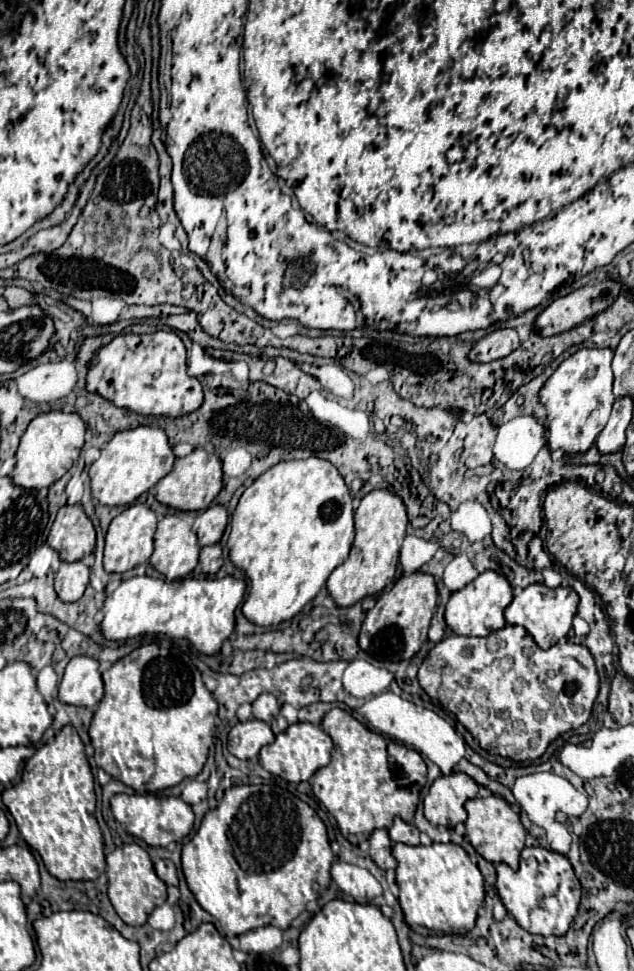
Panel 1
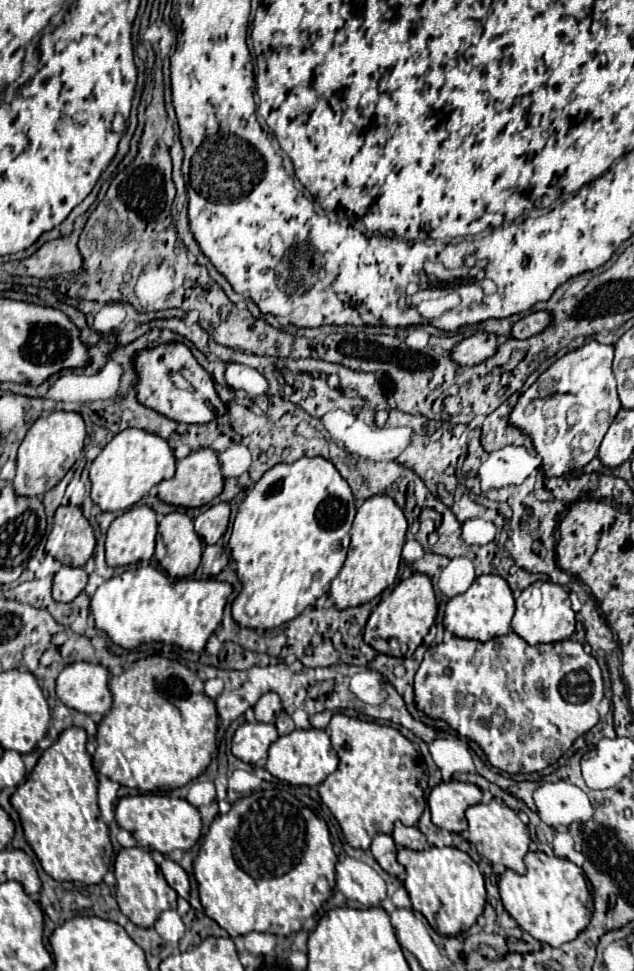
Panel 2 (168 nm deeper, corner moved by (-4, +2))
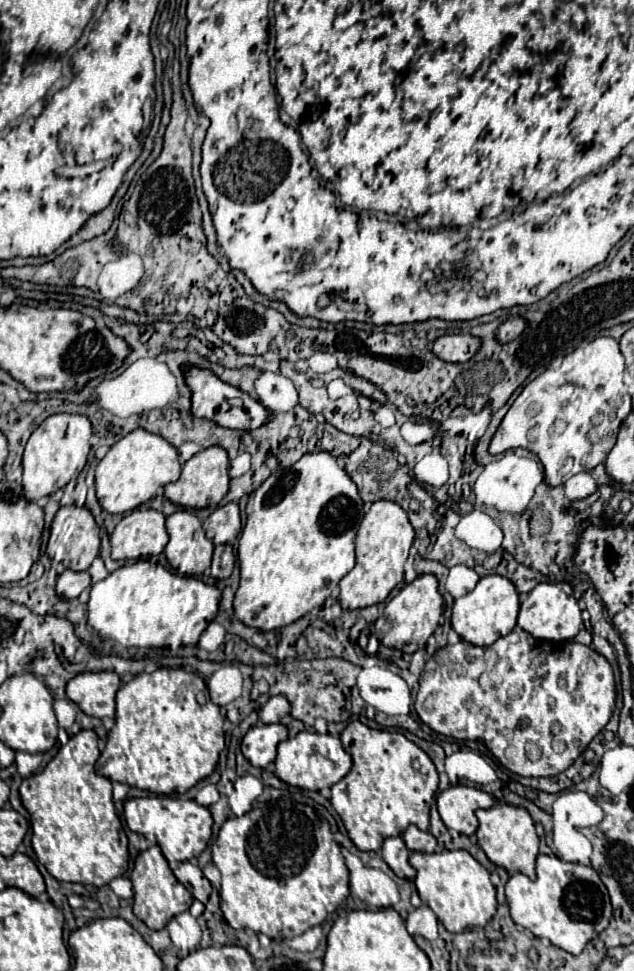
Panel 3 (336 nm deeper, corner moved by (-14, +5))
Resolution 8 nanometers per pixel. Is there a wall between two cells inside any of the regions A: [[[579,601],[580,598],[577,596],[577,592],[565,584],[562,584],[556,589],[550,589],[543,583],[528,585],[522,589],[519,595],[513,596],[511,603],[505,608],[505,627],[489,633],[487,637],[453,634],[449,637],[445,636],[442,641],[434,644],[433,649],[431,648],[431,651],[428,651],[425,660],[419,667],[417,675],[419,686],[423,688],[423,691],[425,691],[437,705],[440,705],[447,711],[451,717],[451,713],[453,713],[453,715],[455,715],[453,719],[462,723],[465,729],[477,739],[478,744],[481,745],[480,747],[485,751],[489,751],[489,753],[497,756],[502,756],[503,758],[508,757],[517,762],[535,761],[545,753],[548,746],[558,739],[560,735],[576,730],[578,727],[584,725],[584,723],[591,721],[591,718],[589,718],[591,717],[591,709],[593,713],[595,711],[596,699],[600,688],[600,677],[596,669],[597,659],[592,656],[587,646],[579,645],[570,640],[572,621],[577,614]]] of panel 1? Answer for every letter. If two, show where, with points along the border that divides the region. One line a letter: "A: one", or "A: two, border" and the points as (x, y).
A: two, border (506, 624), (522, 626), (541, 648), (547, 648), (559, 639), (569, 637)

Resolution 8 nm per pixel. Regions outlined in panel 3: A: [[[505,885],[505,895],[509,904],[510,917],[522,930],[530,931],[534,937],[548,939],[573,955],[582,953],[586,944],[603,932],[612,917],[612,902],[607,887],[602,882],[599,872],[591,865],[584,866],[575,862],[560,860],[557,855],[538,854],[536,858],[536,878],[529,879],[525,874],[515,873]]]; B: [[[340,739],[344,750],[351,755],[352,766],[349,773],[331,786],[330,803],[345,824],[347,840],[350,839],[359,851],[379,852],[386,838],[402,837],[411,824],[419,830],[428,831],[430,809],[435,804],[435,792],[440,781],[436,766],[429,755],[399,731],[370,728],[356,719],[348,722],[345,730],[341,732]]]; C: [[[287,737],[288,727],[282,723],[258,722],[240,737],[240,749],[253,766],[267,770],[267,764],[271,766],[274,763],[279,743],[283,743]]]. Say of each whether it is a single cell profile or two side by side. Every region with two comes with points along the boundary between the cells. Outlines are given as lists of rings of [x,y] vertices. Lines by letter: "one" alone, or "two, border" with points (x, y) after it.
A: one
B: one
C: one

